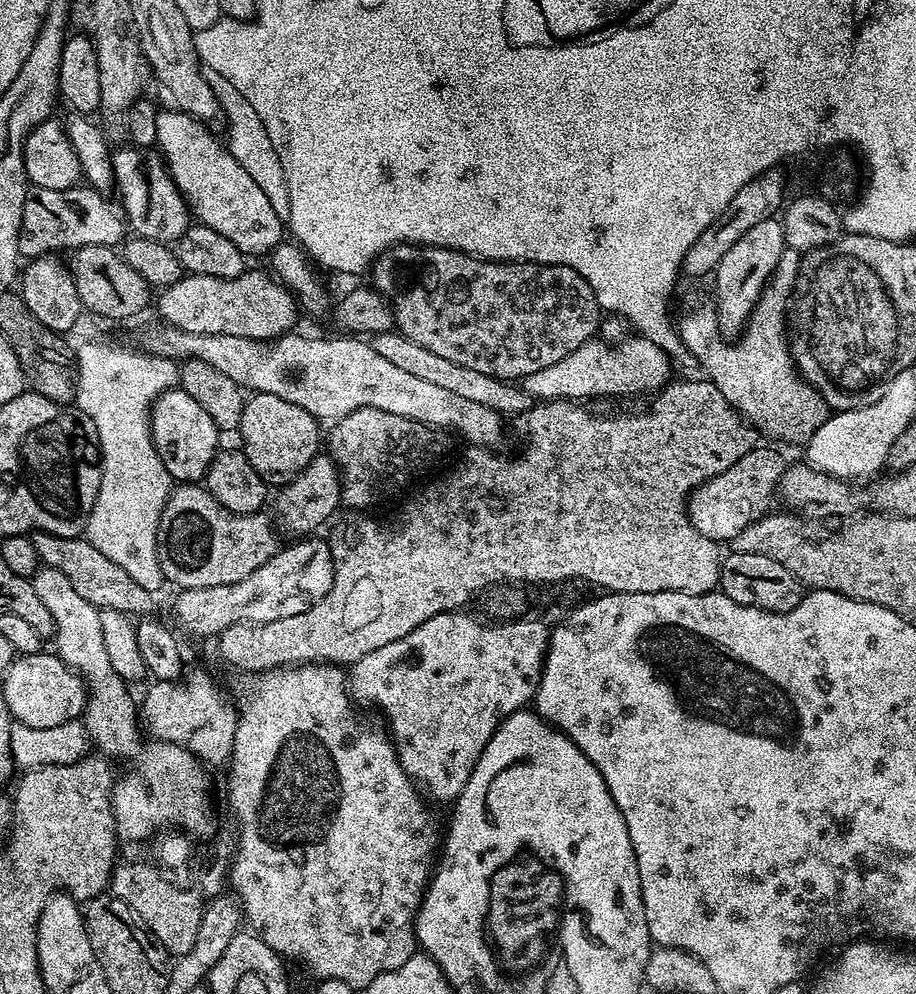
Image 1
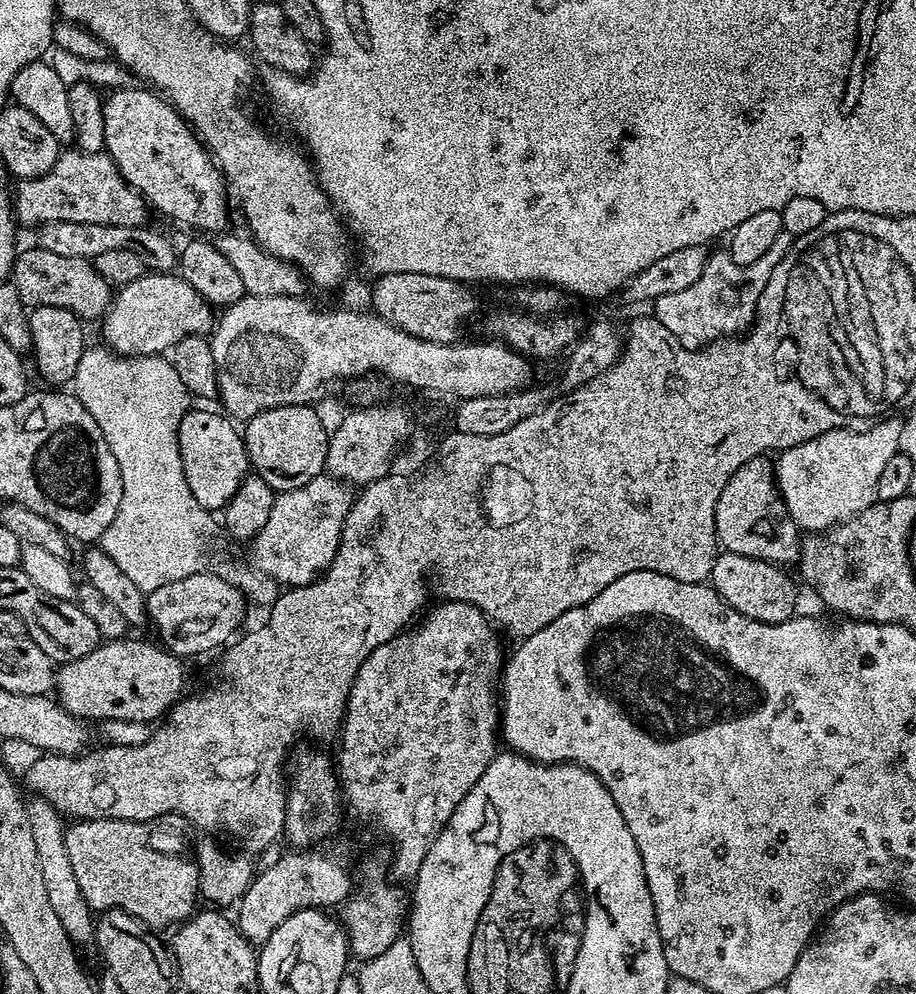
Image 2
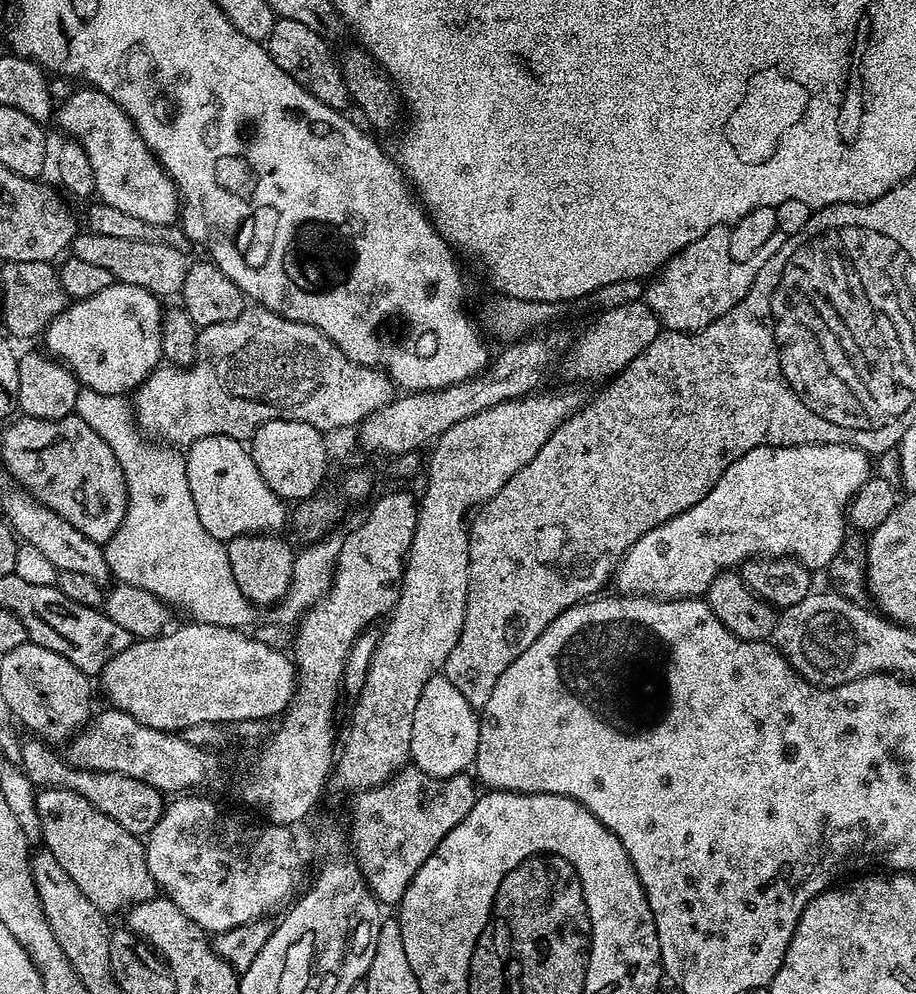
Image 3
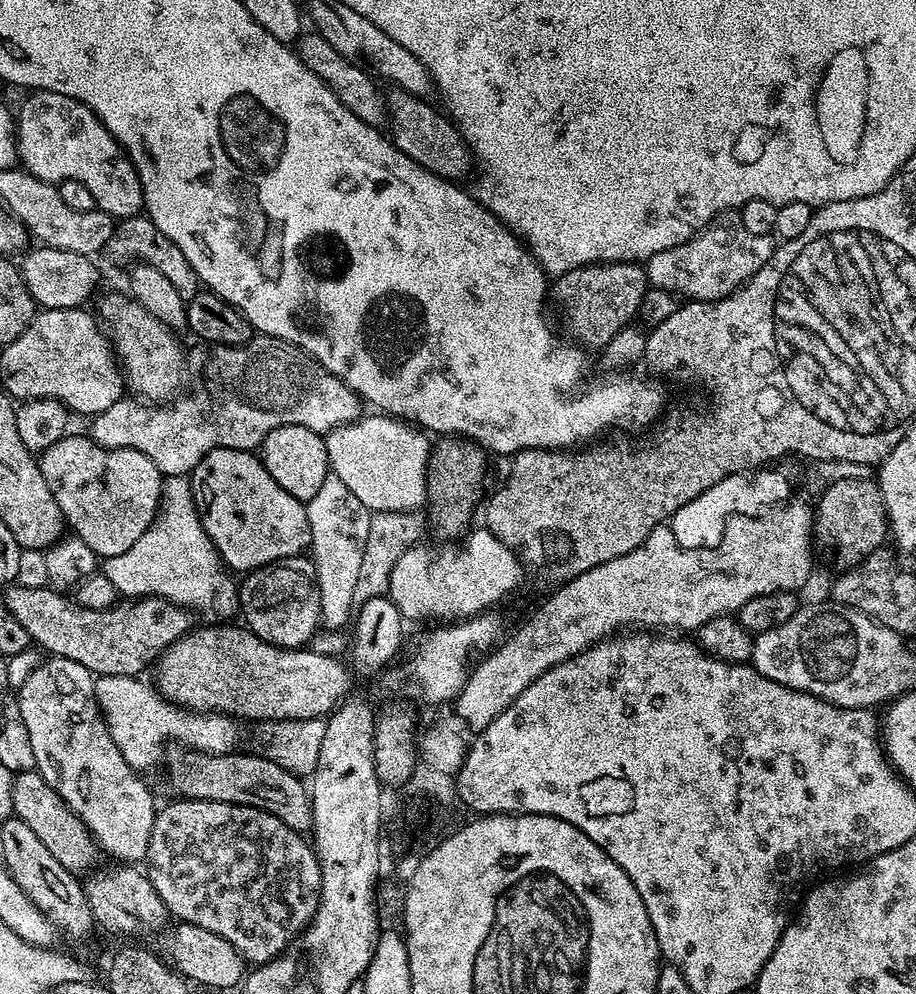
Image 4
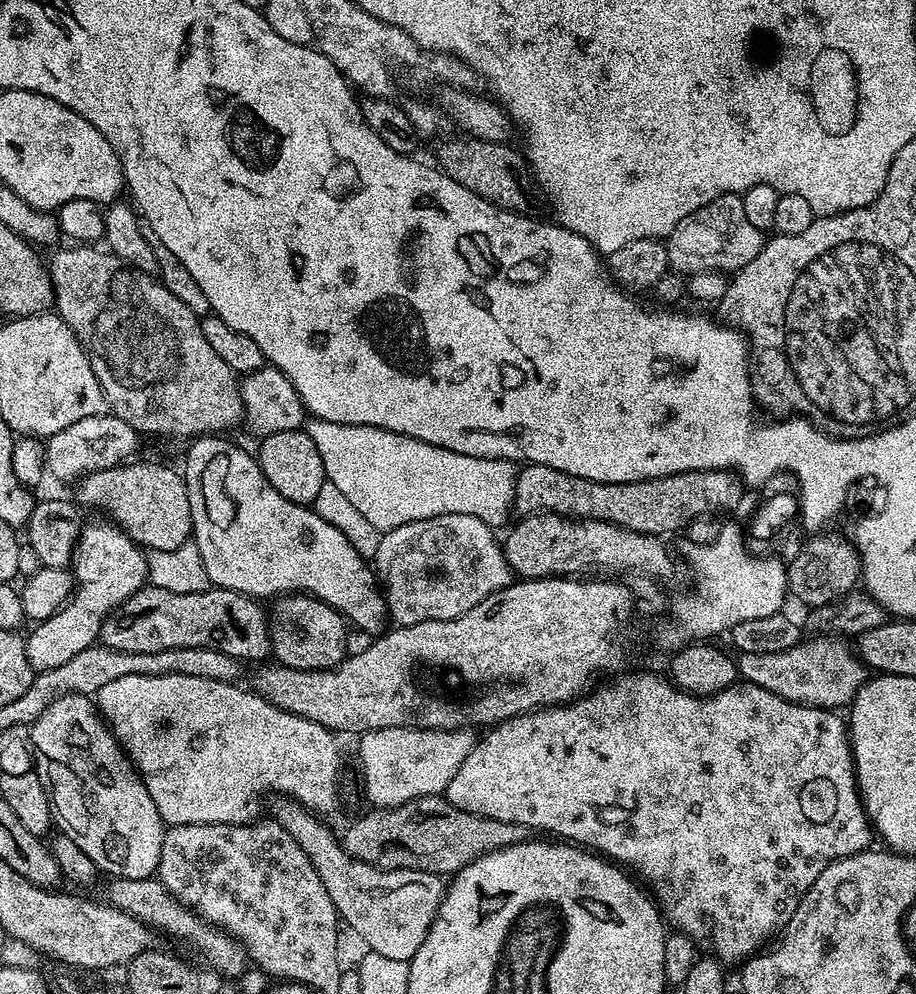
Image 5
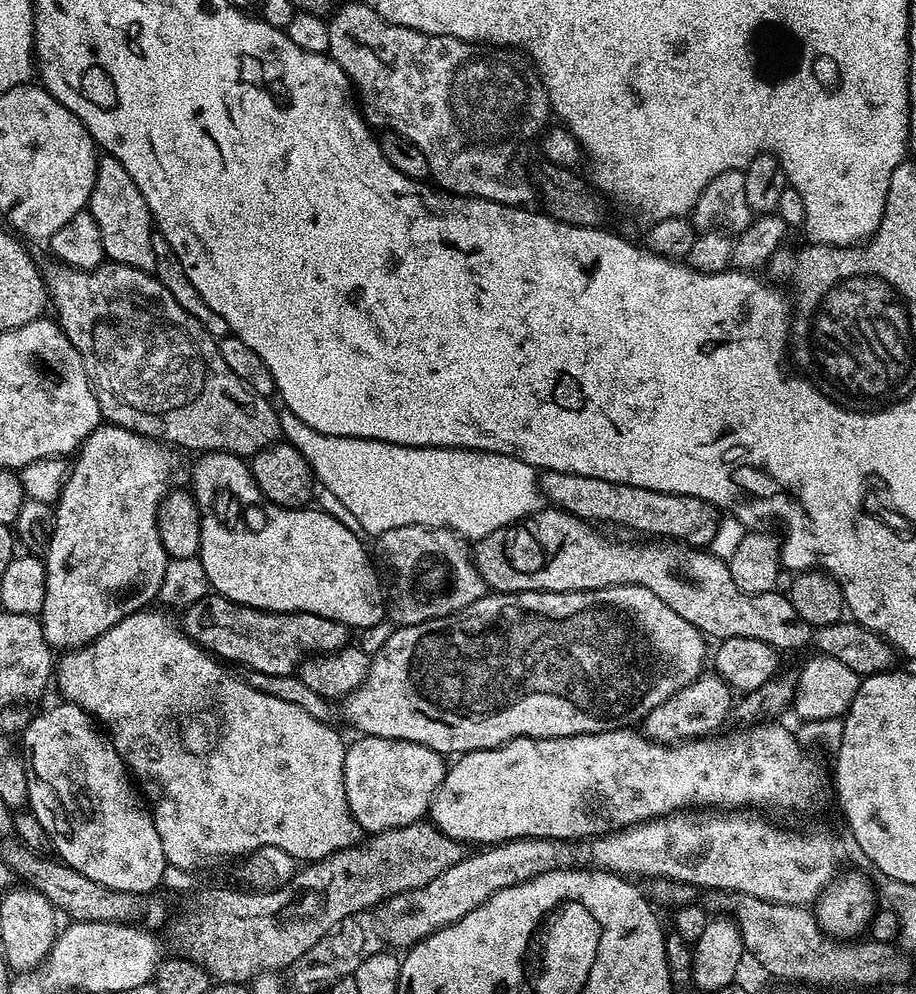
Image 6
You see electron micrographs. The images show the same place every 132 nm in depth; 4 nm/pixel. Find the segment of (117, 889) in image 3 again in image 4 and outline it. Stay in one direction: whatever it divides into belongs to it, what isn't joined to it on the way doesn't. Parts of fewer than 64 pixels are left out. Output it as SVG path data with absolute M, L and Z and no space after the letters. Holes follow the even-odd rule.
M33 770L15 773L12 782L12 811L15 819L26 822L26 826L34 830L34 834L46 845L46 850L50 850L50 854L54 854L54 858L58 858L66 870L88 874L97 867L96 839L82 818L78 818L78 814L74 814L74 810L64 804L62 797L42 779L39 772Z

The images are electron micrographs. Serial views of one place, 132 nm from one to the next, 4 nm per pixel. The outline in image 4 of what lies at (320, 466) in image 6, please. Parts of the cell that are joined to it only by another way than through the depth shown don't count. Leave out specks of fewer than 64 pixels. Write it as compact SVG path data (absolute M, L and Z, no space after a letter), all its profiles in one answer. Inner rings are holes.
M387 414L361 415L354 424L338 426L324 436L324 445L328 451L330 472L337 475L358 498L362 505L373 513L413 512L423 509L428 499L430 479L430 440L419 427Z

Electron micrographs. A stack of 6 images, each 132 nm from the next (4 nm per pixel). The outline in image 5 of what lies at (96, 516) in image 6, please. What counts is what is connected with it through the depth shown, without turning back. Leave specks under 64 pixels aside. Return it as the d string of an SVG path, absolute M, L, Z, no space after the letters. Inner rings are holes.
M85 523L76 537L70 571L75 584L71 597L64 607L50 618L39 621L32 633L24 636L24 649L33 673L48 671L62 666L74 655L95 645L100 624L126 598L145 587L148 579L148 556L145 549L135 544L120 525Z

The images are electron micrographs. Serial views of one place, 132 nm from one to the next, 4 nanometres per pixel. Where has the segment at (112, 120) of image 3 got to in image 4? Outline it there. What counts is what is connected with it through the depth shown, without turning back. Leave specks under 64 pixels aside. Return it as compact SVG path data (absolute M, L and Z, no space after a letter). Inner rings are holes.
M33 91L32 96L16 116L16 155L25 172L36 176L48 184L59 186L63 180L77 180L94 194L96 208L101 212L109 212L113 218L127 218L141 215L144 207L144 191L132 161L128 159L123 148L106 130L99 120L82 102L57 92Z

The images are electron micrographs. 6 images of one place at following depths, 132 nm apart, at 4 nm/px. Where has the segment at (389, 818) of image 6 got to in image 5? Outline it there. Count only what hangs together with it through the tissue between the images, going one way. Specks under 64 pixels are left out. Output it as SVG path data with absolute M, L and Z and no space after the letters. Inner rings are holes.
M383 728L363 733L360 740L360 776L364 779L364 796L373 809L397 808L423 796L447 793L450 778L458 774L466 754L474 750L478 736L471 728Z

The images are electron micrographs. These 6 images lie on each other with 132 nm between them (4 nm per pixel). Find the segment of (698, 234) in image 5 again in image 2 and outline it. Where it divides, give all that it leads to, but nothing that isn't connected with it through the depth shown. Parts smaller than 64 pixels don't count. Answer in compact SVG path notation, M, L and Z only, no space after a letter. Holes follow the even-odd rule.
M781 230L770 250L749 264L734 262L727 250L713 251L694 286L681 290L679 294L662 294L662 298L654 301L656 320L662 322L670 334L692 346L707 346L717 340L747 333L756 319L758 298L770 274L774 274L774 266L778 266L791 250L793 239L792 235Z

